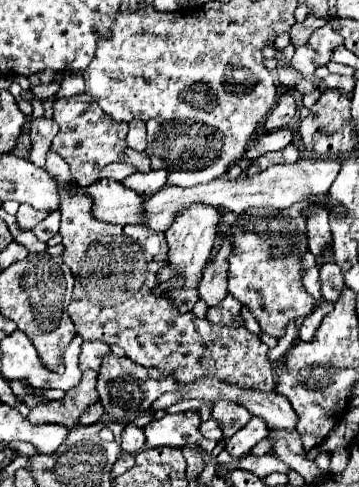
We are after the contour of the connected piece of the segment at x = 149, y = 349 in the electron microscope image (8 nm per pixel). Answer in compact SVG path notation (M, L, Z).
M66 193L62 197L60 211L62 211L60 235L66 247L62 257L76 281L68 313L76 327L76 333L84 341L106 341L108 345L124 349L132 361L148 369L150 377L172 375L176 381L182 381L182 385L190 385L190 381L196 381L198 377L212 375L230 385L238 385L240 389L256 389L264 392L275 389L275 376L267 357L269 347L254 333L250 333L242 323L238 327L214 325L208 319L198 319L194 313L178 313L178 309L174 309L174 301L170 301L162 293L160 295L154 293L154 287L158 287L158 271L168 265L166 261L168 249L164 233L150 231L142 225L110 225L98 221L90 217L90 199L78 193Z

